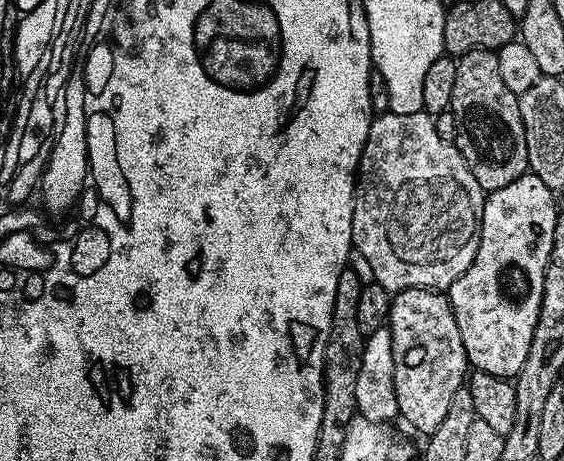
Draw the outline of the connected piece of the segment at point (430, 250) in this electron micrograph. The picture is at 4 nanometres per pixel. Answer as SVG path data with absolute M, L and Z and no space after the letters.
M390 112L379 117L372 117L369 136L365 140L365 148L361 152L359 169L355 180L355 203L353 204L353 220L351 221L351 244L354 250L361 252L369 260L373 268L373 276L381 288L398 292L409 288L421 288L422 290L446 291L458 278L466 272L469 264L473 264L475 253L479 247L479 233L483 223L483 203L485 191L481 184L473 176L473 172L467 166L467 161L461 156L454 142L446 142L437 136L435 119L426 112L417 114L392 114Z

